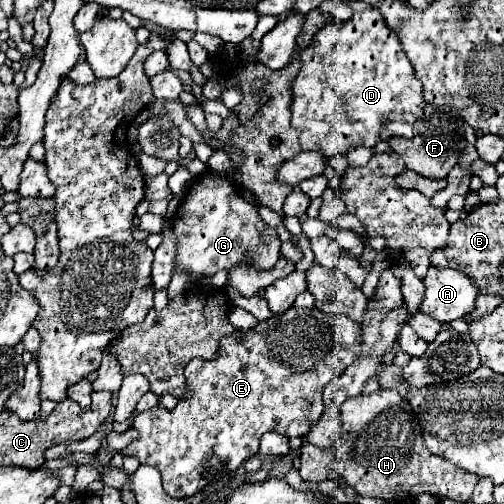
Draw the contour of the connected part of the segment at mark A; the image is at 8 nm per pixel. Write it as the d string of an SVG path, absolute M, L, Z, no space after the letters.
M430 267L424 285L426 297L420 311L442 323L466 317L476 309L478 289L470 277L456 269Z

